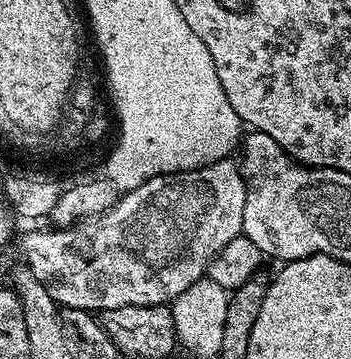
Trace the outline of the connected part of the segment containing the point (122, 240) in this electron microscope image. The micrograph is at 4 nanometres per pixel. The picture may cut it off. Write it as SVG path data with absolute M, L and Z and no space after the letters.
M226 156L221 161L215 161L209 165L203 165L201 169L187 169L181 173L163 173L157 177L146 179L138 187L127 190L122 196L117 198L105 213L98 217L89 217L86 221L77 221L71 227L56 227L53 233L28 233L24 237L24 257L26 268L34 271L34 276L42 287L46 287L46 292L50 299L54 299L56 304L64 309L84 309L89 311L103 311L114 307L124 307L137 305L138 307L150 307L151 305L168 305L186 287L194 287L194 283L205 280L208 267L212 260L219 255L222 247L230 243L230 239L241 236L244 232L242 227L242 211L246 207L246 183L240 173L239 164L231 156Z

